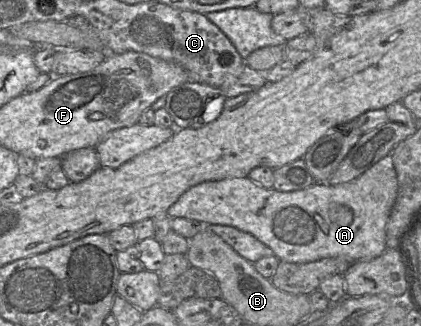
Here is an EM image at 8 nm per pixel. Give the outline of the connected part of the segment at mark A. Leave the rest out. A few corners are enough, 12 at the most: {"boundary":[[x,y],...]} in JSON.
{"boundary":[[389,154],[350,182],[292,192],[202,182],[170,218],[232,226],[280,261],[387,249]]}

